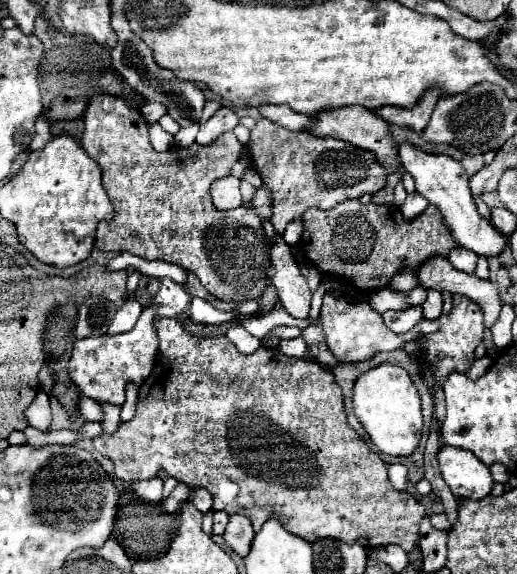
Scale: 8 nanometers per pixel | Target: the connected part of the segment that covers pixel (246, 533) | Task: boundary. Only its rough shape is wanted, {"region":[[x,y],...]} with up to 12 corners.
{"region":[[234,513],[224,541],[240,557],[250,549],[254,529],[248,517]]}

